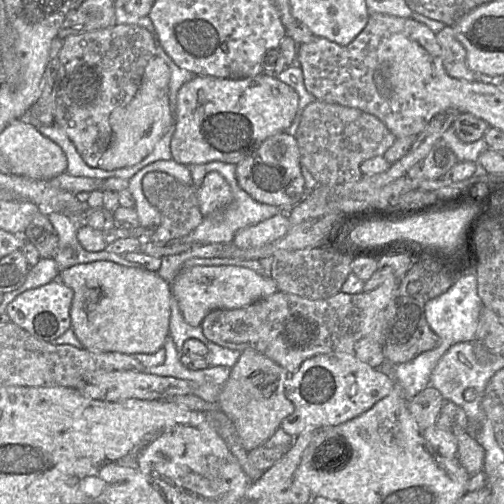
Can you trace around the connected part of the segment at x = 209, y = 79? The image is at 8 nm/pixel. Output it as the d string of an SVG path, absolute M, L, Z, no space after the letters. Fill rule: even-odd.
M262 73L245 78L195 75L177 93L171 159L186 166L212 161L237 165L264 140L287 131L295 118L298 103L297 92L277 77Z

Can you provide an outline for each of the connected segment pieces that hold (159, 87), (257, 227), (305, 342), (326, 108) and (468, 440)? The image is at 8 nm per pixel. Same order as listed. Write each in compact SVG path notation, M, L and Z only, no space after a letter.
M155 55L147 63L140 87L131 102L124 107L114 109L110 114L109 123L112 128L112 139L97 167L104 170L130 167L151 153L171 124L169 81L169 67L161 57Z
M281 212L257 224L238 230L232 243L241 249L256 248L281 238L288 229L288 214Z
M388 279L369 292L348 294L339 291L319 300L278 290L241 308L212 310L200 326L207 340L240 352L254 349L289 374L296 371L304 360L329 353L347 353L377 367L386 360L381 345L382 324L399 281Z
M315 99L304 108L295 139L300 165L308 169L318 184L336 185L358 180L362 176L361 162L384 155L396 137L372 114Z
M456 421L452 432L457 440L457 458L470 476L483 470L485 450L465 429Z

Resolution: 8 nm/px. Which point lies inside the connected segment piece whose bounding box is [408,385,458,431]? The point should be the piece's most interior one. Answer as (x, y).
(425, 407)

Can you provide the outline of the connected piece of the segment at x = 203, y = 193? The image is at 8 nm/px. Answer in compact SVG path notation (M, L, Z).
M208 172L198 188L198 201L203 217L223 212L232 202L230 185L218 172Z

